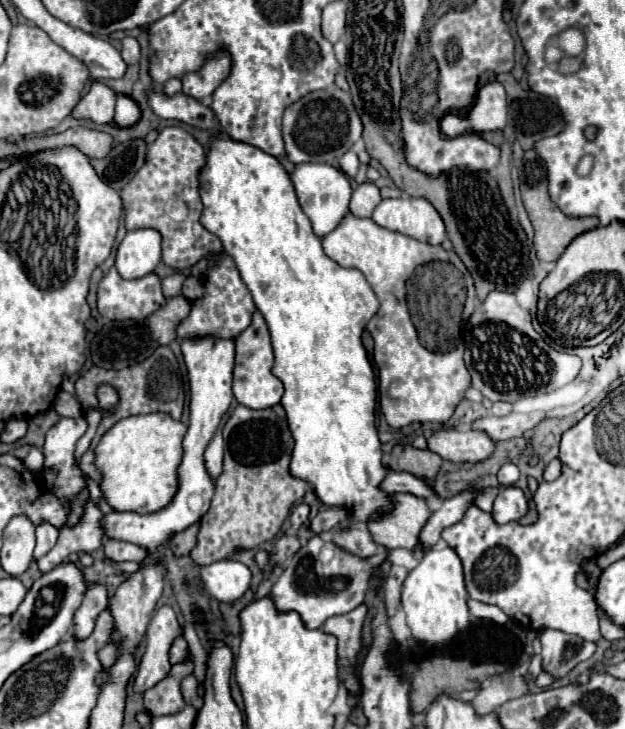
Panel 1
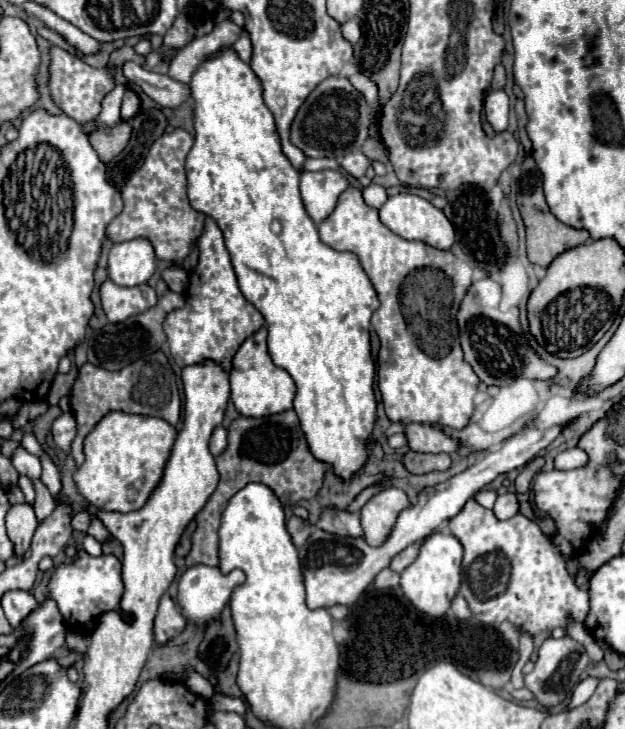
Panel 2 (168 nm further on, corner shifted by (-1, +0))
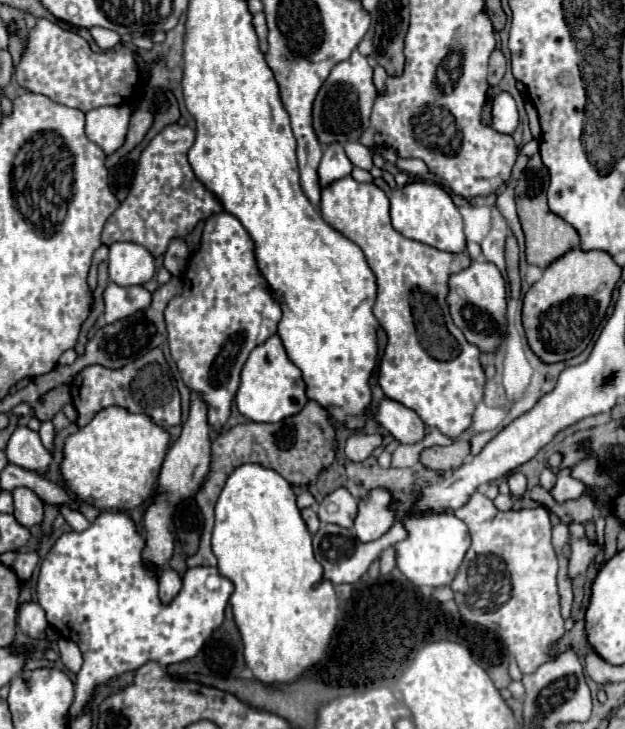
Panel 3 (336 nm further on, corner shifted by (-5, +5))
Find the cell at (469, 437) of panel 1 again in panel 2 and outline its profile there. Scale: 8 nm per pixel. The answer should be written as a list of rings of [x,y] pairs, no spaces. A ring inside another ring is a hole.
[[[408,424],[406,438],[408,438],[408,446],[416,452],[454,454],[460,450],[460,444],[456,444],[456,438],[444,434],[440,428],[434,428],[430,424]]]

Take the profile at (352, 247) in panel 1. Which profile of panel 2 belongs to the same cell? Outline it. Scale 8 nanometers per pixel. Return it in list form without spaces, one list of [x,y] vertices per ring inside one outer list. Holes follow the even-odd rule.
[[[354,186],[342,192],[336,210],[320,224],[318,230],[322,242],[328,244],[330,248],[338,252],[352,252],[358,256],[360,264],[364,266],[364,272],[368,274],[370,282],[378,292],[380,308],[372,314],[372,328],[380,338],[378,388],[382,392],[382,404],[386,416],[392,422],[402,422],[402,424],[420,422],[420,424],[450,426],[456,430],[464,428],[474,412],[474,394],[478,390],[480,380],[472,372],[472,366],[464,362],[458,324],[456,324],[456,316],[452,314],[452,306],[460,306],[460,300],[466,296],[472,284],[472,266],[468,266],[464,260],[458,260],[450,250],[436,250],[418,240],[404,240],[392,230],[388,230],[380,222],[378,210],[366,206],[362,200],[362,192]]]

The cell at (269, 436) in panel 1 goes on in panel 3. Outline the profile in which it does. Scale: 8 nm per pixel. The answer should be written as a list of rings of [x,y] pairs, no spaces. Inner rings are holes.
[[[308,401],[308,405],[298,415],[288,417],[280,423],[242,423],[214,437],[210,471],[200,491],[196,493],[196,503],[204,515],[204,531],[198,553],[188,557],[188,567],[198,567],[198,565],[216,567],[216,557],[210,549],[210,537],[214,527],[214,505],[232,469],[236,469],[242,463],[260,463],[280,473],[290,485],[308,485],[314,483],[320,471],[324,471],[334,461],[334,455],[336,455],[336,431],[332,427],[328,411],[316,401]]]

